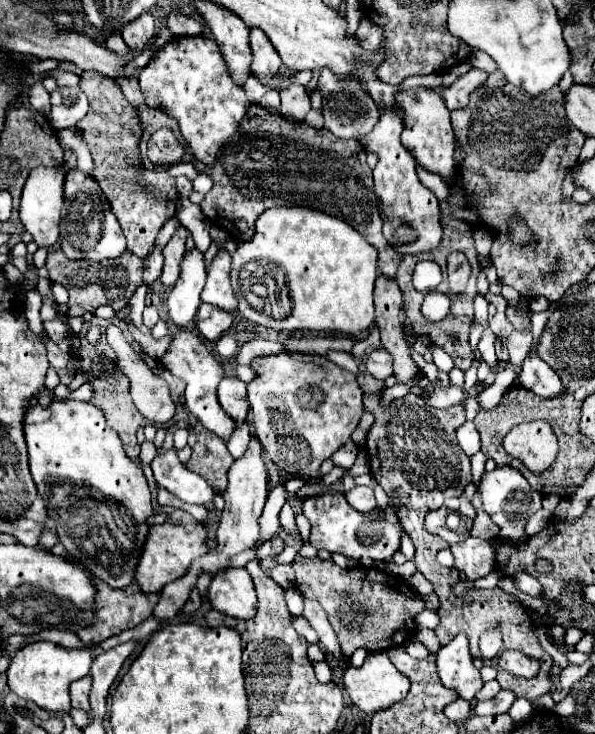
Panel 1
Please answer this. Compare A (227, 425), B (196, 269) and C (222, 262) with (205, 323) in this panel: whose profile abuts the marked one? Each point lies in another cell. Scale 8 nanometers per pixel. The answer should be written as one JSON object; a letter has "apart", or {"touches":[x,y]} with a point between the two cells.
{"A":{"touches":[199,334]},"B":{"touches":[196,314]},"C":{"touches":[217,307]}}

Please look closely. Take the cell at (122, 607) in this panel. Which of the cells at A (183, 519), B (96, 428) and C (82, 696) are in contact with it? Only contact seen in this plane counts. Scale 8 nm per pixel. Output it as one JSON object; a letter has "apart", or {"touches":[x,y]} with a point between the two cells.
{"A":{"touches":[143,589]},"B":{"touches":[108,584]},"C":"apart"}

